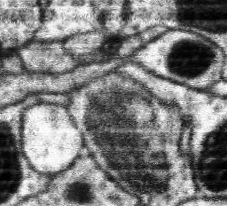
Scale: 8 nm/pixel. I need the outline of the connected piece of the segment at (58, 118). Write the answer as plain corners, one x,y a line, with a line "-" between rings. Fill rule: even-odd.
38,102
23,110
21,121
21,148
35,170
43,174
57,174
78,159
84,147
83,133
70,117
66,106

